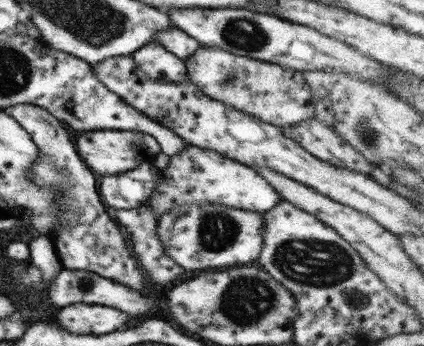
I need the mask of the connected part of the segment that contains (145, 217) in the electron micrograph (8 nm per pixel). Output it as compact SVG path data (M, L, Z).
M141 204L139 207L133 209L117 209L111 211L111 213L114 221L121 227L123 235L125 235L127 241L132 245L133 258L138 261L138 264L147 274L148 281L151 281L153 285L155 283L165 285L165 283L169 283L169 279L177 279L183 271L186 271L164 255L161 242L158 240L156 234L159 215L158 213L153 213L148 205Z

